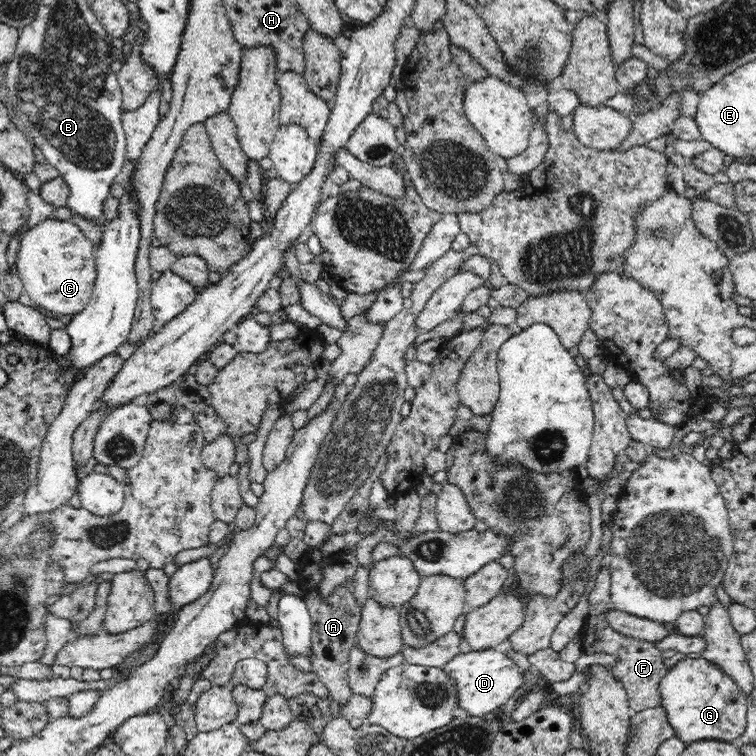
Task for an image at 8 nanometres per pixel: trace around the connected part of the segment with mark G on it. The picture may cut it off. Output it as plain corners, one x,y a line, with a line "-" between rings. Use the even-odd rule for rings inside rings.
704,658
680,660
660,685
662,706
676,738
687,746
702,740
724,740
733,743
746,728
746,699
741,689
721,669

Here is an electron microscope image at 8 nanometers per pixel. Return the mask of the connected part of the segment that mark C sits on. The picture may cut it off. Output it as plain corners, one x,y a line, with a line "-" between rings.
49,217
30,227
19,240
16,257
17,276
23,284
23,292
28,294
40,308
46,308
56,314
72,316
79,313
88,304
97,278
97,246
86,237
86,233
74,221

